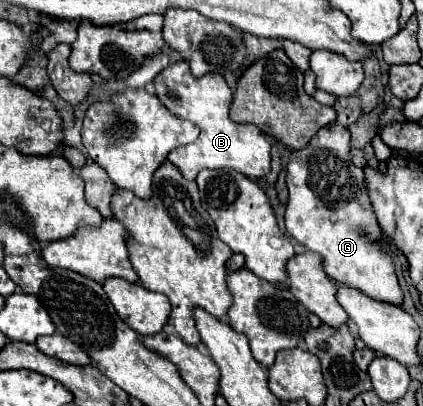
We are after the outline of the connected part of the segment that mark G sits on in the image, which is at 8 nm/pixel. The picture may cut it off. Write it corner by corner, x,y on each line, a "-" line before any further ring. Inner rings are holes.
340,124
320,128
310,144
298,152
288,150
288,234
312,252
324,256
326,274
344,286
352,286
366,296
402,306
404,294
400,290
394,262
382,250
382,230
368,198
364,170
350,162
350,132
-
324,190
324,202
322,192

